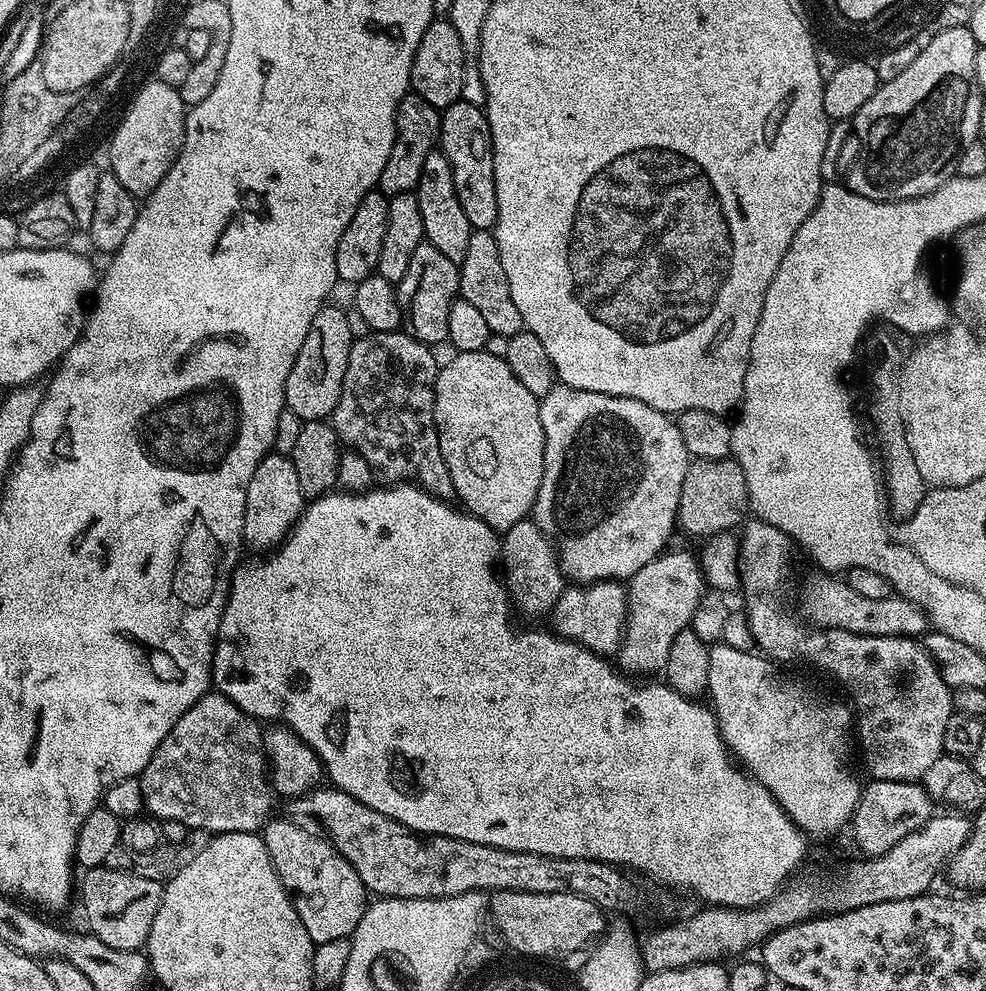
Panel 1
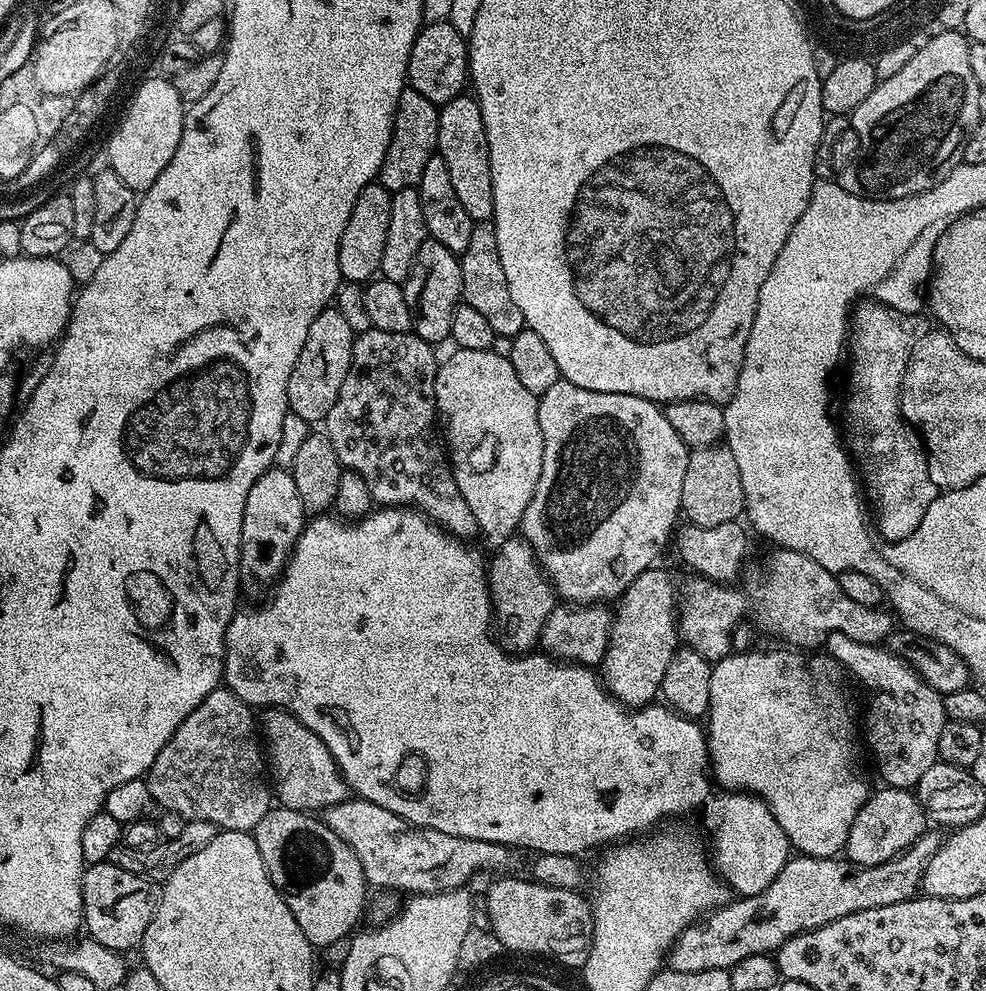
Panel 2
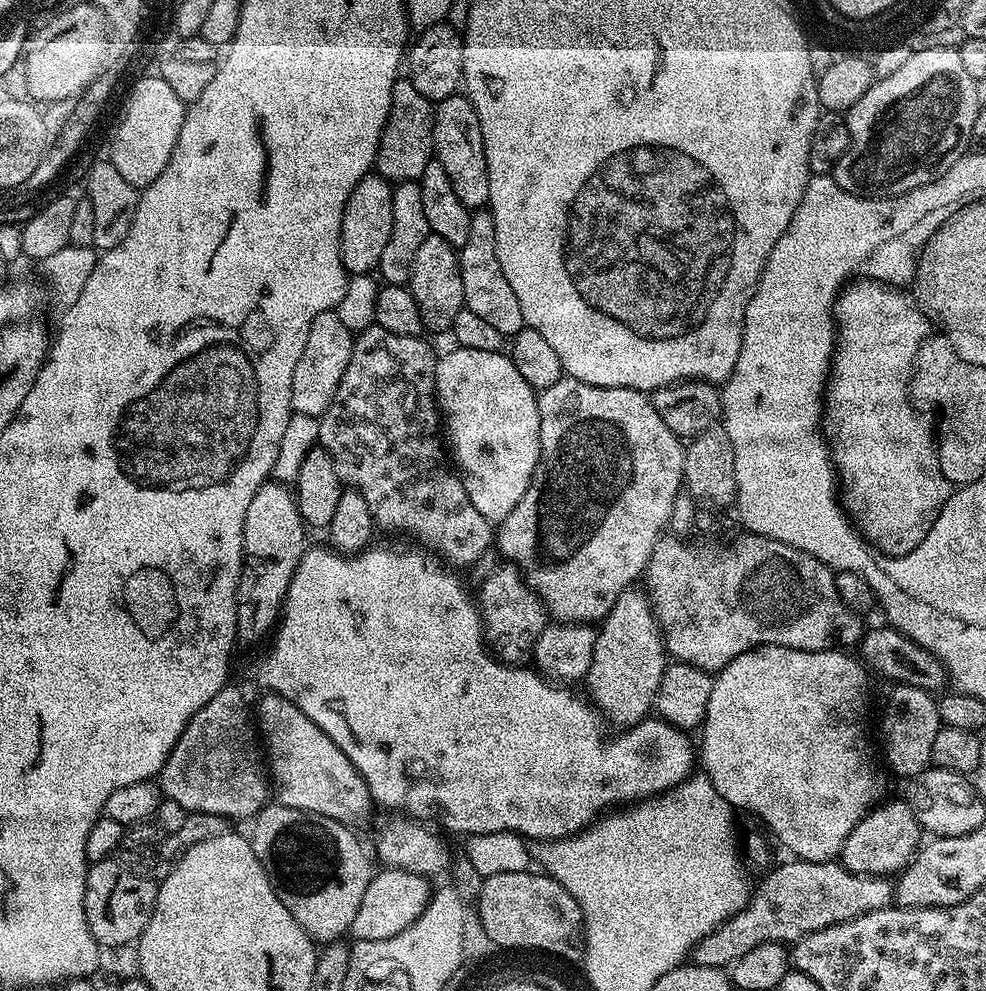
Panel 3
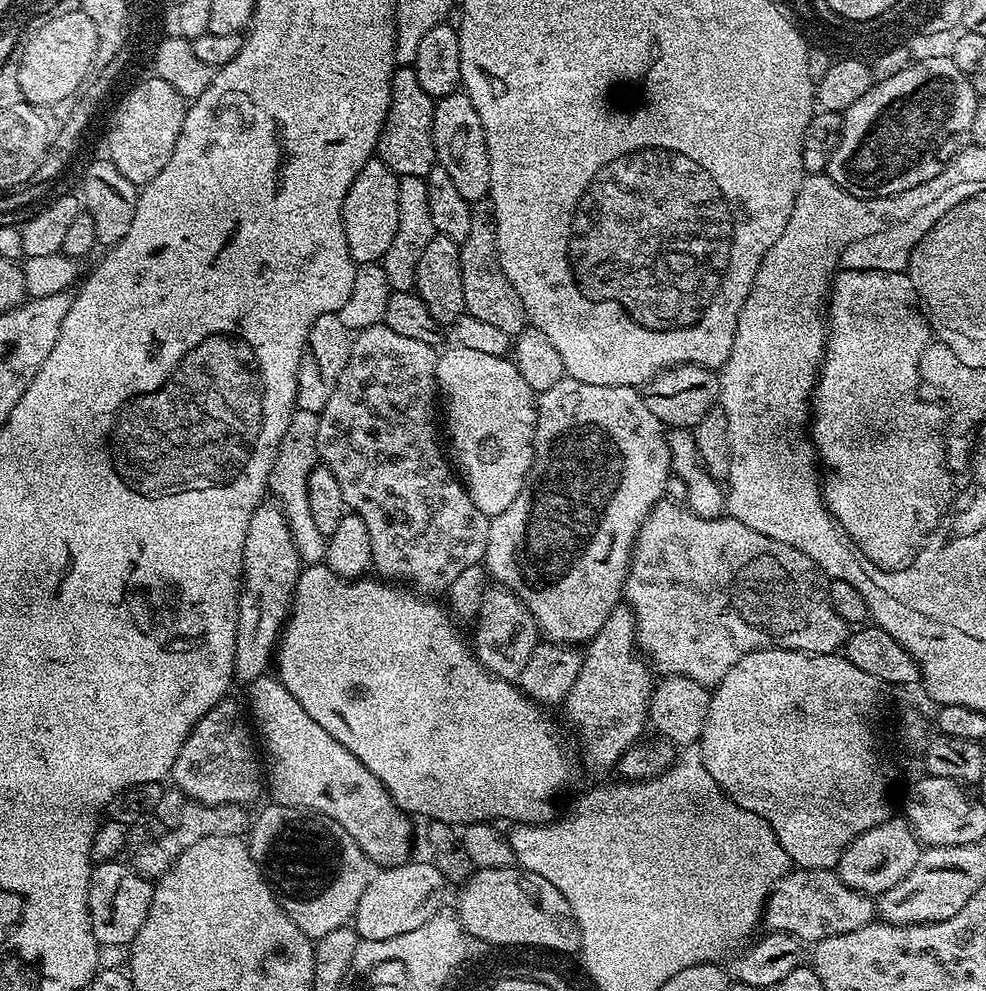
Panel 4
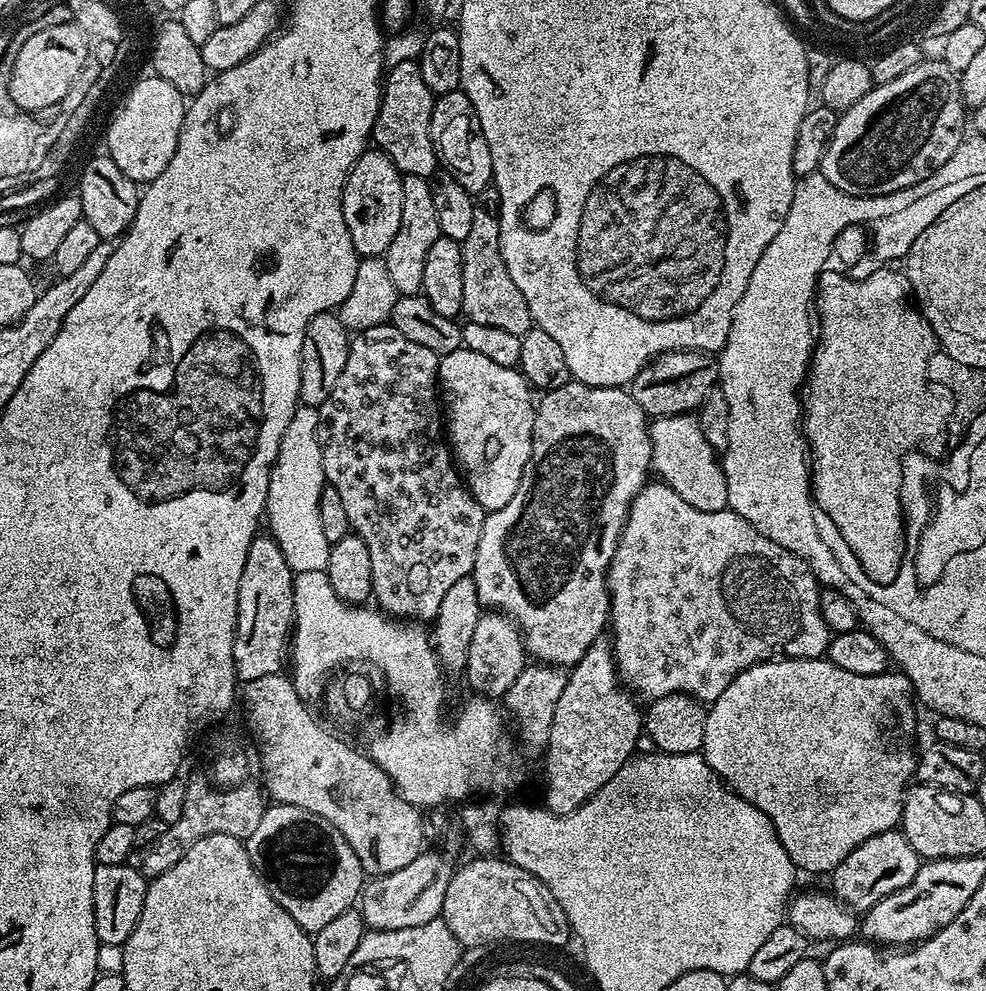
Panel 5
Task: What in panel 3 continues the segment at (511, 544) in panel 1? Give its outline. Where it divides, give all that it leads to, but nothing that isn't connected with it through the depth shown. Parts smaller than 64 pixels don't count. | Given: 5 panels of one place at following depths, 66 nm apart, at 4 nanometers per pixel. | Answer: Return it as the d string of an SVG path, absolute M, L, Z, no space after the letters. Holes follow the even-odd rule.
M496 568L480 584L478 607L484 622L484 639L501 664L520 666L531 657L546 623L546 609L536 591L524 580L519 568Z

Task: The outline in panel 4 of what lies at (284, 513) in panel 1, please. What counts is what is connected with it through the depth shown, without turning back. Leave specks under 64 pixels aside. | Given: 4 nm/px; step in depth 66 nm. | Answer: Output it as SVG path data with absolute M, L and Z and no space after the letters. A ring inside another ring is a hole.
M272 502L260 503L250 518L250 530L246 530L244 543L244 571L234 650L234 676L237 681L256 680L269 671L268 663L271 660L273 663L274 653L282 639L301 571L302 561L283 510Z

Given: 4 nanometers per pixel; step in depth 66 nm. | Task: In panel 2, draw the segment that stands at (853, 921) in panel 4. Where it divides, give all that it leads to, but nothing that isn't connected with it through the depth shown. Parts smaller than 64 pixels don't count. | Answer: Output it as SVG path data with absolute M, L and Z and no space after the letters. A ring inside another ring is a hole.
M936 830L925 831L905 852L878 866L862 866L836 856L793 855L766 890L733 899L733 904L709 911L699 922L682 930L668 950L667 967L686 974L698 970L727 970L742 962L742 958L750 958L750 954L775 953L790 938L838 922L838 918L846 918L846 914L913 899L921 887L930 858L934 858L942 843L942 836L932 831Z

